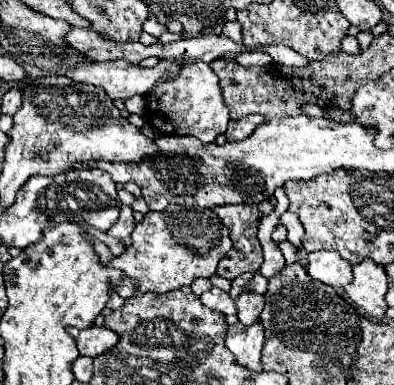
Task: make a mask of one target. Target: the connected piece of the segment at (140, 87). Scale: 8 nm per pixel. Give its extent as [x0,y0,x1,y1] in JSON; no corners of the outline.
[56,60,182,100]

